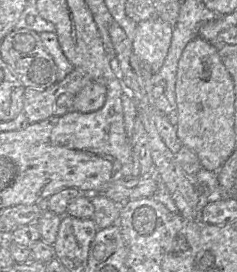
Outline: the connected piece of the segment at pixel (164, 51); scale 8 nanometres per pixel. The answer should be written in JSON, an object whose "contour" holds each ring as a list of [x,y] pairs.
{"contour":[[[146,20],[138,23],[132,48],[135,55],[147,63],[152,73],[162,67],[168,54],[174,27],[162,20]]]}

